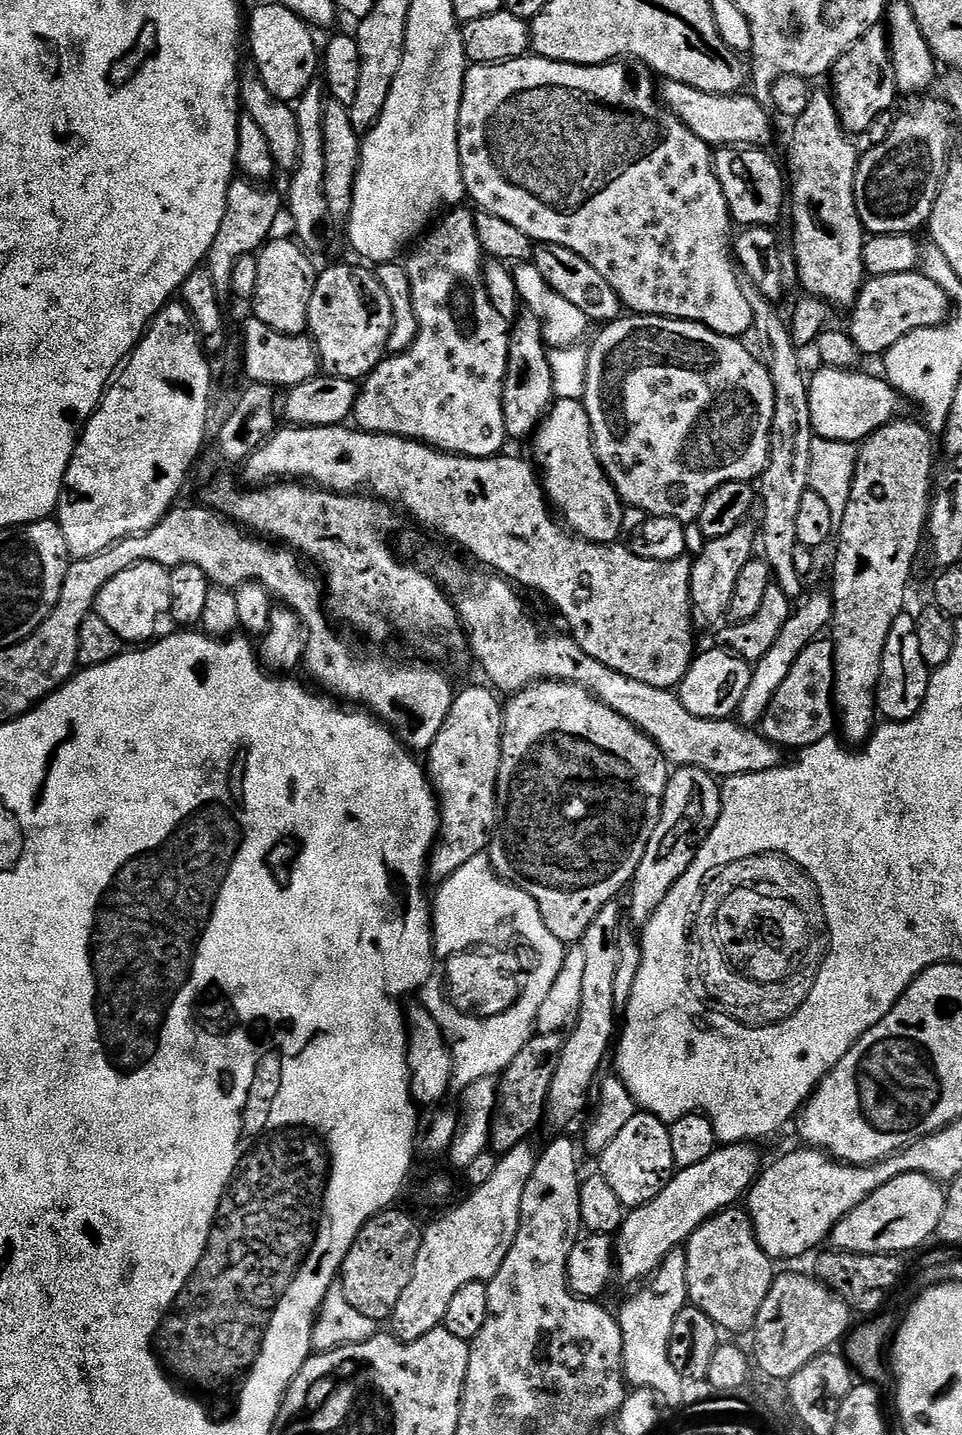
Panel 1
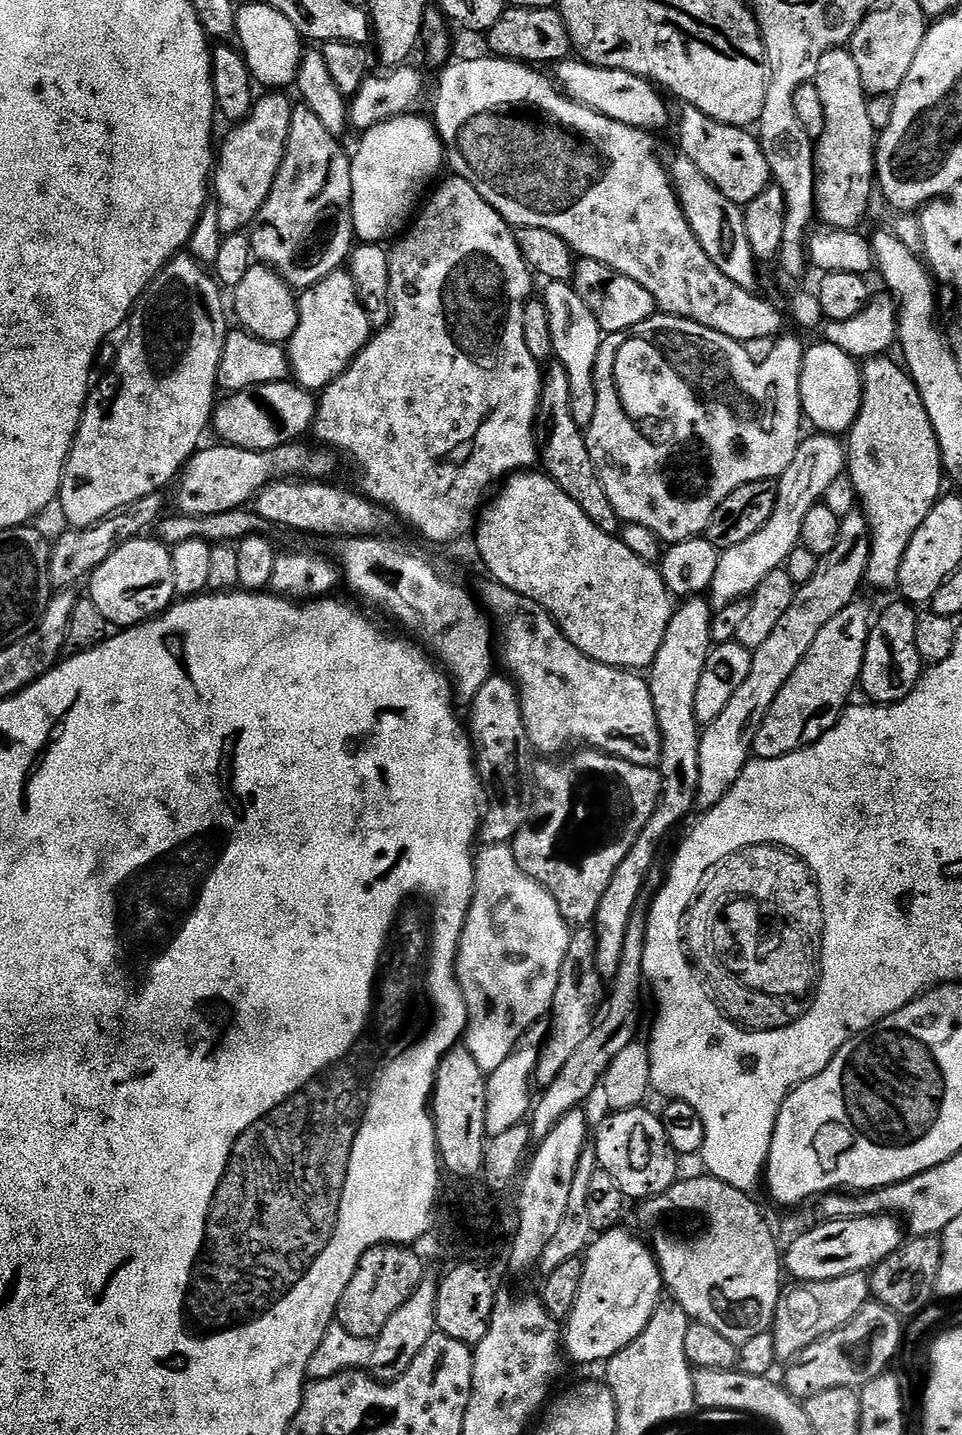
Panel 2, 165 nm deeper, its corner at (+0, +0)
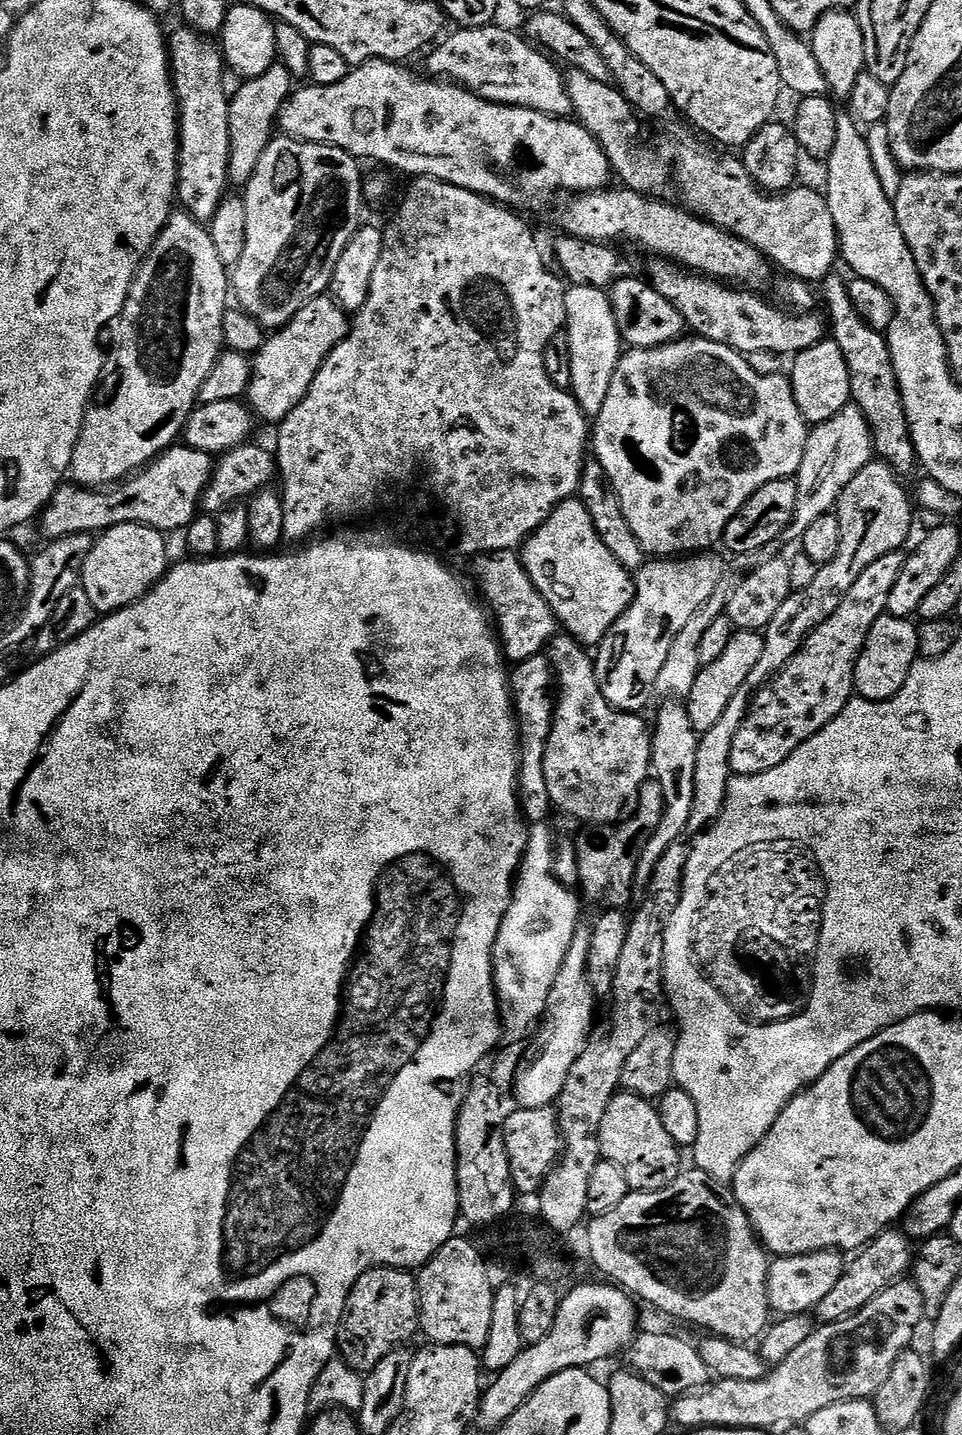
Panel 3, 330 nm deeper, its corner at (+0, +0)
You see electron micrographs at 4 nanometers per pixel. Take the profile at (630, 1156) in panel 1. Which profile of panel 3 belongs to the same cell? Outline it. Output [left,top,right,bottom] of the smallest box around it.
[600,1091,682,1192]

